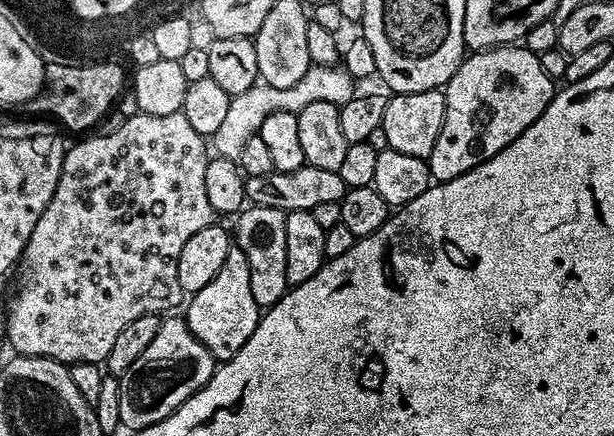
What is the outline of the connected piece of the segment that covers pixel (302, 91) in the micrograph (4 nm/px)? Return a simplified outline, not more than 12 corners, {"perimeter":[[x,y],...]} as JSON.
{"perimeter":[[310,65],[289,90],[258,84],[229,99],[211,136],[216,157],[236,159],[271,112],[315,100],[341,107],[355,80]]}

